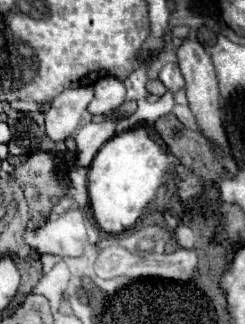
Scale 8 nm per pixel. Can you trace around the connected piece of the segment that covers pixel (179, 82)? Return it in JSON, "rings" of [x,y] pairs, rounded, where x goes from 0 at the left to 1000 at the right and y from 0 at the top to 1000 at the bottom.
{"rings":[[[678,198],[653,216],[653,247],[694,284],[727,284],[727,278],[751,272],[751,241],[743,241],[743,222],[735,222],[727,198]]]}

